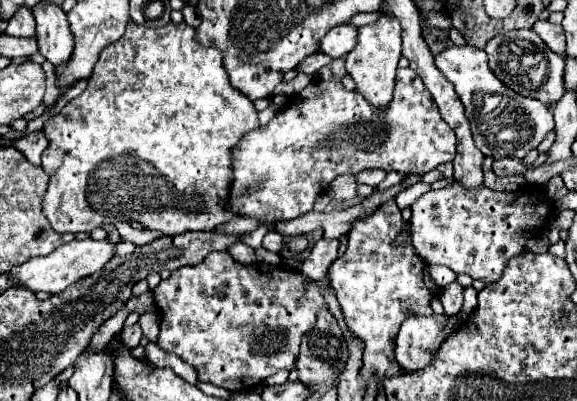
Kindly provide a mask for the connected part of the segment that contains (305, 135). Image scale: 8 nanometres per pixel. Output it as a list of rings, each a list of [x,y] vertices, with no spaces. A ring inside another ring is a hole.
[[[400,68],[396,76],[394,100],[382,112],[362,100],[360,92],[348,92],[340,82],[312,80],[300,94],[296,94],[284,110],[280,110],[266,126],[248,132],[234,150],[234,182],[230,192],[230,206],[242,216],[252,216],[262,222],[292,220],[312,210],[314,200],[340,174],[358,174],[366,168],[396,170],[406,174],[426,174],[438,164],[450,162],[456,152],[454,132],[442,120],[438,106],[426,86],[412,68]]]

